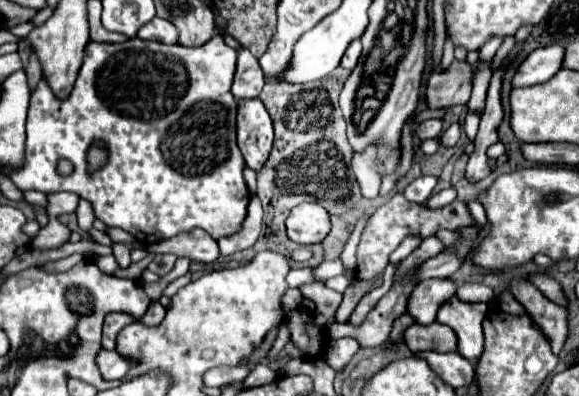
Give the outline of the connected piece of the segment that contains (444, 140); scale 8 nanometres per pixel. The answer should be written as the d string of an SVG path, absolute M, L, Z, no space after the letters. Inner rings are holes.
M452 123L452 125L446 129L446 133L440 137L440 143L446 145L446 147L454 147L454 145L460 141L460 133L462 133L460 123Z

